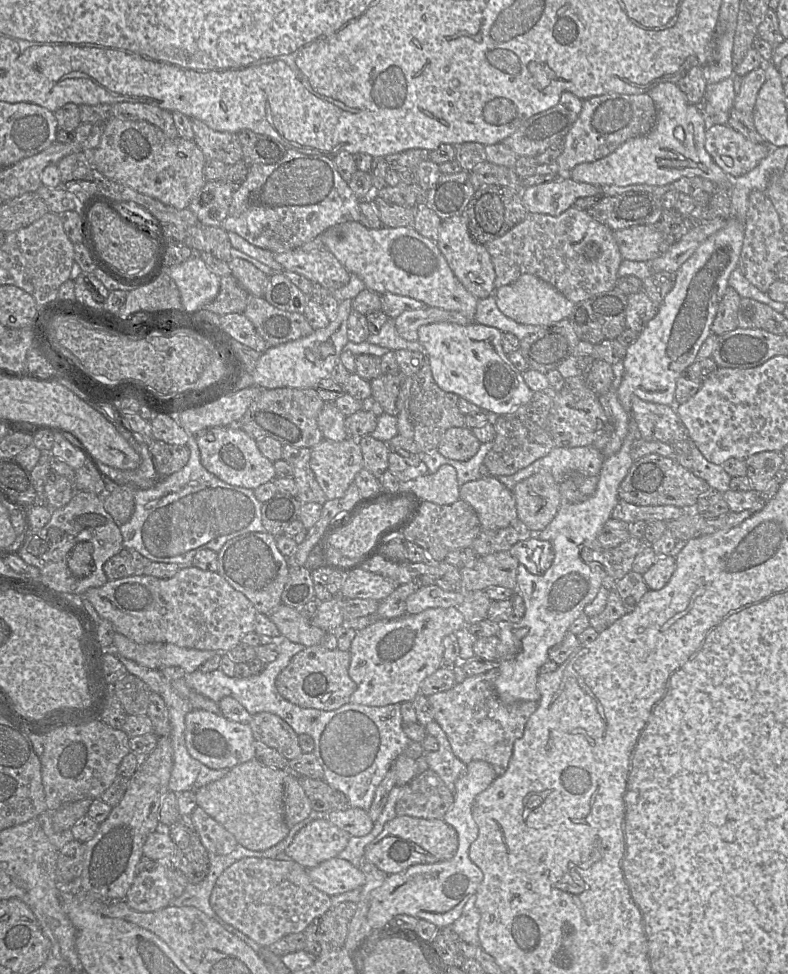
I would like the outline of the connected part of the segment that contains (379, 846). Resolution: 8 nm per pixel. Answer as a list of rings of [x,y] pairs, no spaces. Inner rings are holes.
[[[396,816],[364,848],[364,858],[387,875],[406,871],[416,864],[432,864],[451,859],[458,847],[456,830],[443,819]]]

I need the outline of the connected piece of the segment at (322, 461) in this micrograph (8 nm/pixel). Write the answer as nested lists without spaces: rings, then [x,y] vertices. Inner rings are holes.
[[[349,437],[340,442],[322,440],[311,448],[310,467],[327,500],[344,496],[349,486],[354,483],[356,475],[364,468],[358,440]]]

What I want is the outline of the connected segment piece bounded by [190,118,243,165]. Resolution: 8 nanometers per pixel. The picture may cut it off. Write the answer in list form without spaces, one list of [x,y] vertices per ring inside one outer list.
[[[190,118],[194,142],[206,159],[217,159],[233,165],[243,159],[242,146],[236,133],[216,131],[197,118]]]

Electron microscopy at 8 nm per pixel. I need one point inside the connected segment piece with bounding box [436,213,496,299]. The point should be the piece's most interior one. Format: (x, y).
(470, 262)

